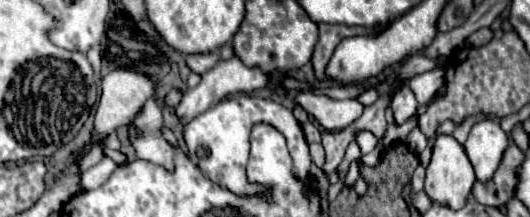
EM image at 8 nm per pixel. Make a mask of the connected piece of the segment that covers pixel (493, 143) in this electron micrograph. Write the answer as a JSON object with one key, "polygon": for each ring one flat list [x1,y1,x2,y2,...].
{"polygon":[[484,120,478,122,464,144,464,150,474,166,478,180,490,180,494,168,498,168,502,160,502,152,506,150,510,138,500,128,498,120]]}

